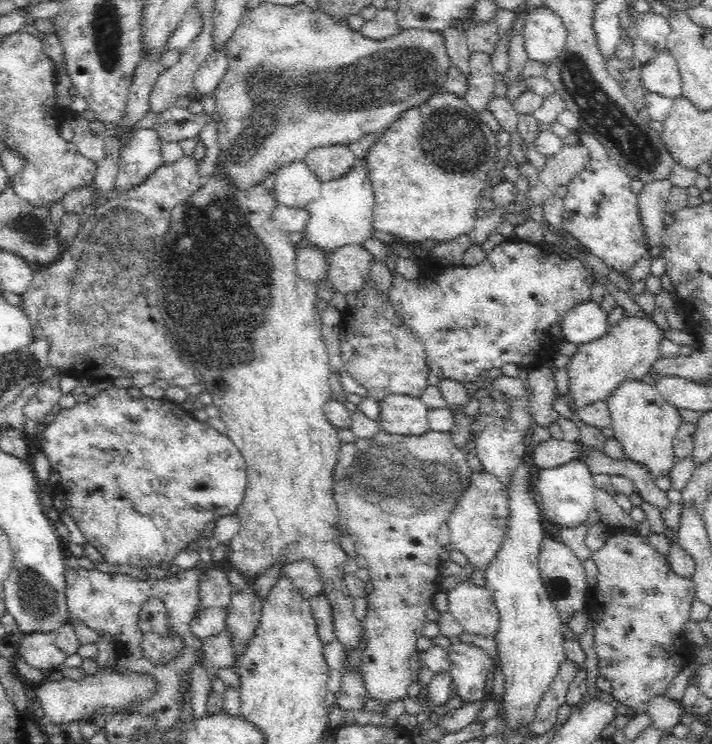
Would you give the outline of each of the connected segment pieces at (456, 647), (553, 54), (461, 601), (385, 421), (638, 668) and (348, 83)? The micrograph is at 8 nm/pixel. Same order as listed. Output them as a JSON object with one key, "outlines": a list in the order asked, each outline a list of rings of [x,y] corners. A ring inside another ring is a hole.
{"outlines":[[[[453,638],[448,647],[448,669],[453,682],[456,682],[456,693],[466,704],[480,702],[488,690],[486,679],[488,678],[488,671],[493,665],[493,660],[482,648],[472,643],[462,643],[458,638]]],[[[544,6],[527,10],[521,30],[527,60],[546,65],[558,58],[566,44],[565,26],[552,9]]],[[[458,581],[446,592],[448,612],[464,626],[466,632],[483,636],[493,635],[498,611],[490,592],[469,581]]],[[[388,395],[380,403],[379,422],[390,434],[422,437],[431,431],[429,408],[419,397]]],[[[609,528],[606,533],[605,545],[598,550],[592,551],[590,558],[594,560],[596,570],[598,570],[598,572],[594,574],[594,602],[598,604],[598,606],[596,606],[596,608],[598,608],[598,618],[593,619],[593,647],[598,655],[598,671],[601,676],[611,681],[611,693],[614,698],[632,708],[636,714],[647,713],[648,701],[654,695],[666,692],[670,681],[674,678],[674,675],[682,669],[682,664],[684,664],[684,658],[686,658],[686,656],[682,654],[682,652],[684,652],[684,650],[682,650],[682,640],[684,640],[684,636],[681,628],[690,617],[690,603],[692,597],[695,595],[695,584],[688,578],[680,578],[669,566],[667,558],[655,552],[654,546],[650,545],[646,537],[640,536],[638,532],[626,532],[626,529]]],[[[261,2],[256,10],[245,12],[242,15],[236,31],[227,44],[230,47],[228,70],[214,90],[216,99],[215,112],[218,117],[216,123],[217,135],[220,149],[217,161],[224,163],[226,169],[229,170],[241,187],[263,181],[270,172],[278,170],[278,168],[290,161],[304,159],[306,153],[314,147],[328,146],[334,143],[349,145],[365,134],[384,131],[400,118],[402,112],[420,106],[430,97],[433,97],[434,94],[440,94],[440,92],[444,91],[448,70],[453,65],[449,50],[446,48],[445,39],[440,31],[408,29],[400,31],[398,34],[390,36],[390,38],[376,41],[365,38],[360,33],[354,33],[353,30],[350,30],[348,24],[332,22],[331,18],[328,18],[319,9],[312,10],[304,3],[298,4],[298,6],[276,6]]]]}

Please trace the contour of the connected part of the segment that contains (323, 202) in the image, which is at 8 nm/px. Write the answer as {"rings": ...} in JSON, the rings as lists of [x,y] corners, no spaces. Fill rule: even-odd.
{"rings":[[[366,157],[360,158],[340,178],[331,178],[321,182],[321,191],[317,199],[308,206],[310,220],[303,236],[317,248],[332,253],[345,245],[360,245],[370,238],[373,229],[373,208],[375,192],[372,185],[372,169]]]}

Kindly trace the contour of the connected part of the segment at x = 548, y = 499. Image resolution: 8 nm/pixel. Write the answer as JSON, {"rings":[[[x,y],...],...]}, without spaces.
{"rings":[[[568,462],[562,466],[540,469],[535,477],[541,513],[560,528],[574,528],[586,524],[588,514],[595,507],[592,473],[584,462]]]}

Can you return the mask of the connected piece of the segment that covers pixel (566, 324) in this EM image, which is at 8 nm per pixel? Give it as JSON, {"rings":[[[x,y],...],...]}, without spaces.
{"rings":[[[596,300],[580,302],[560,323],[566,340],[576,345],[600,338],[608,332],[606,310]]]}

